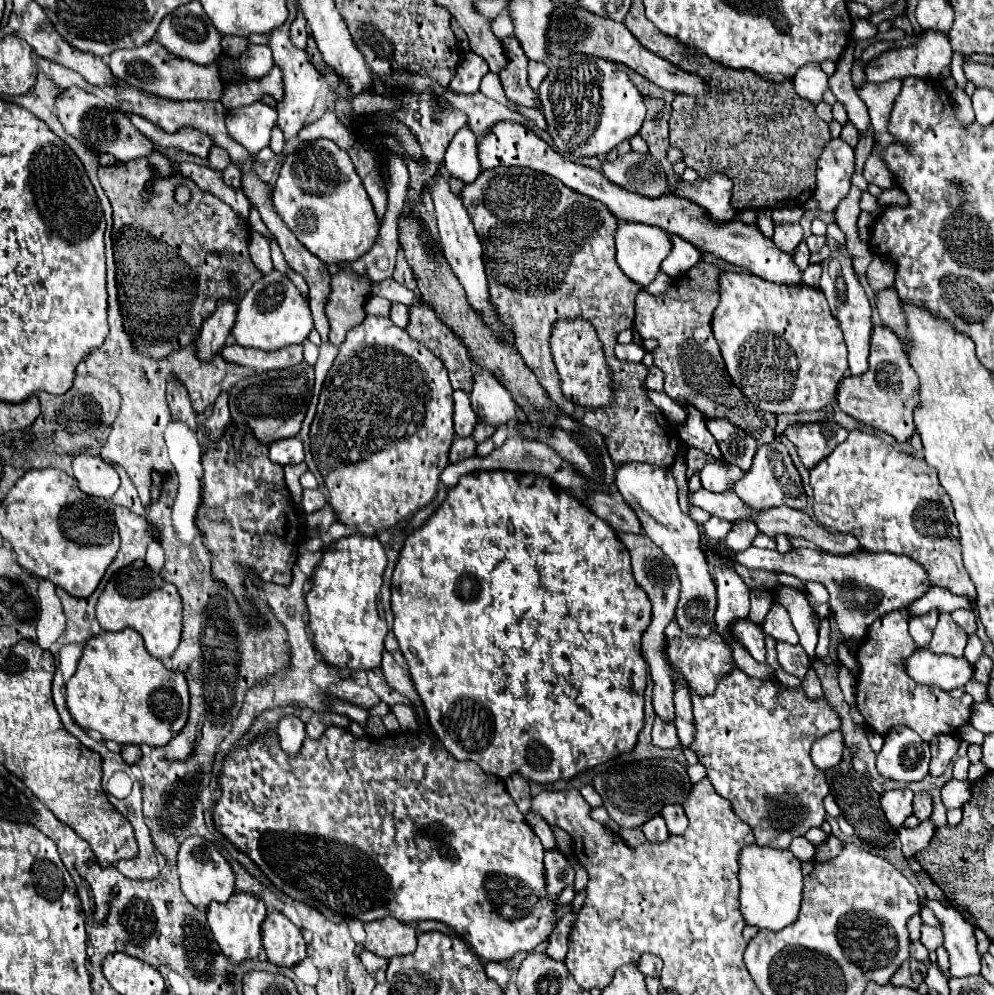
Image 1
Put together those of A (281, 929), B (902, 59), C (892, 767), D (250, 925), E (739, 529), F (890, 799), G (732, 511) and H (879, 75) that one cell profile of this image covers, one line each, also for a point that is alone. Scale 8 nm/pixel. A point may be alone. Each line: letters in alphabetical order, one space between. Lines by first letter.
A
B H
C
D
E
F
G

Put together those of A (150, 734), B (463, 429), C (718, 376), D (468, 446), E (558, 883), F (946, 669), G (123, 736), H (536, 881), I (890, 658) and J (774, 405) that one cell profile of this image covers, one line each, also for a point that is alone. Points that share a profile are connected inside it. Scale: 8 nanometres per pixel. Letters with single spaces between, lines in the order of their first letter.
A G
B
C
D
E
F
H
I
J

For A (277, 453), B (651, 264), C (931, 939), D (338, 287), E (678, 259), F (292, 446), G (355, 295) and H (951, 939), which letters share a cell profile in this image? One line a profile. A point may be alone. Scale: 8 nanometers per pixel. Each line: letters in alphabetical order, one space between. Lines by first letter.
A F
B
C
D G
E
H

